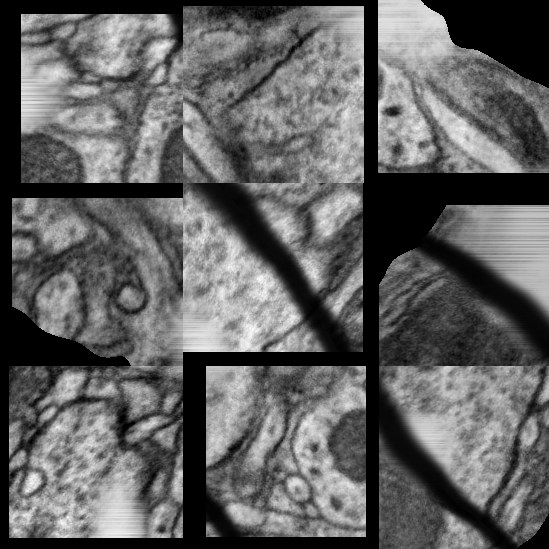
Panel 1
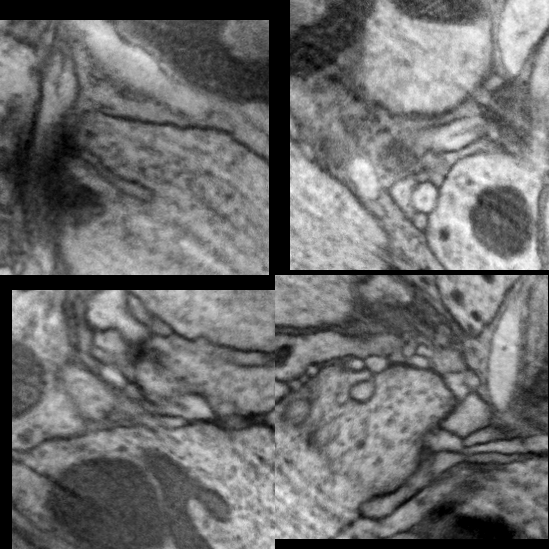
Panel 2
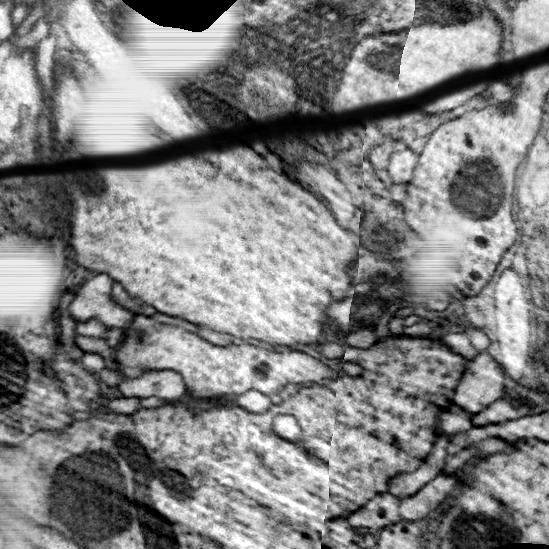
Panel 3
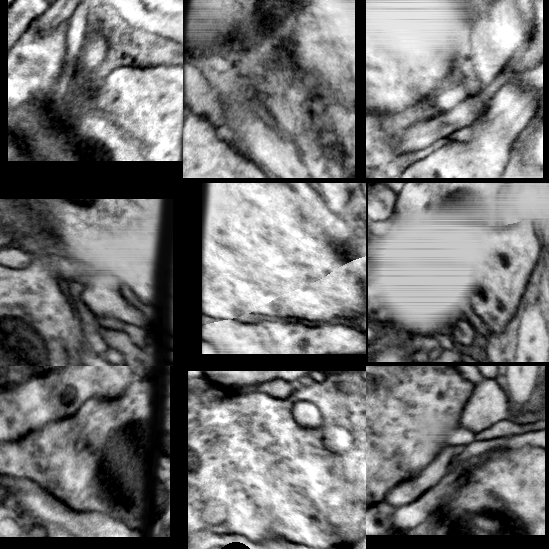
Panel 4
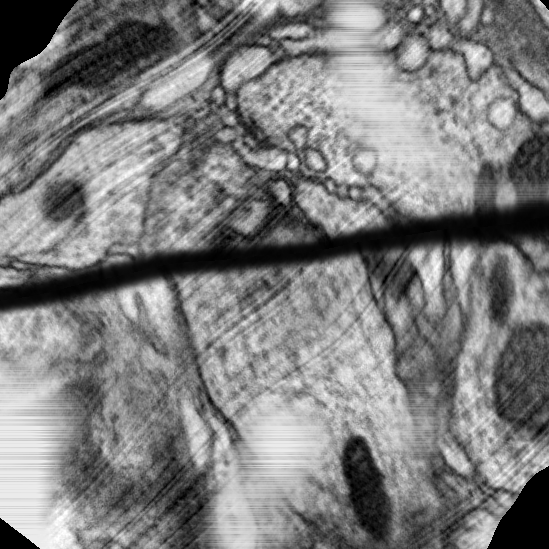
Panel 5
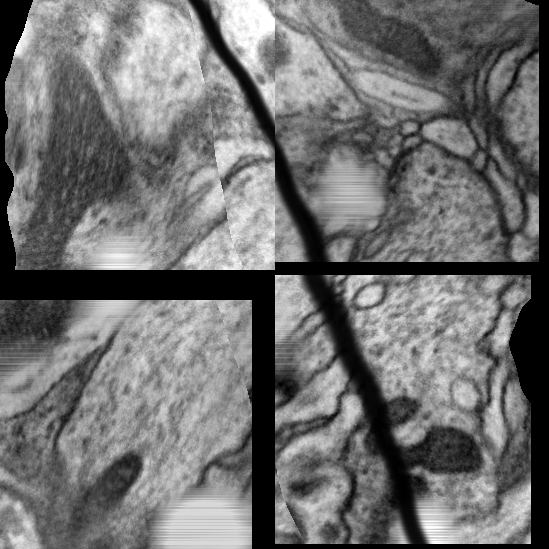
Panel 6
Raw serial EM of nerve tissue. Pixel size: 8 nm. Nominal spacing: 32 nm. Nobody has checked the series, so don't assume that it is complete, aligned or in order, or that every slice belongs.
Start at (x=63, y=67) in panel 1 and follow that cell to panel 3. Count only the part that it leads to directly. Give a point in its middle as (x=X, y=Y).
(x=93, y=329)

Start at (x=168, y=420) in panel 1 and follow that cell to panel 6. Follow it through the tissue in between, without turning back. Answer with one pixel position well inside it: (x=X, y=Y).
(x=478, y=163)

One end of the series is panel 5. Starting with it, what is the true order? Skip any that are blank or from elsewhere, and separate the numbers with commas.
5, 6, 4, 3, 2, 1

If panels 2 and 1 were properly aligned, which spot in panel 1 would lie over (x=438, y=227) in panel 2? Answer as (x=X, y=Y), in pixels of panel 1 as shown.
(x=327, y=503)

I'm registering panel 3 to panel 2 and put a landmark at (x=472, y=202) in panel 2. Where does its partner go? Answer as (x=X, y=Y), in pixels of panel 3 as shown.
(x=449, y=173)

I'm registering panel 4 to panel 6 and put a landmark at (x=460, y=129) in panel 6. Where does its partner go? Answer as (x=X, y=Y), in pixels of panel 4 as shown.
(x=494, y=414)

